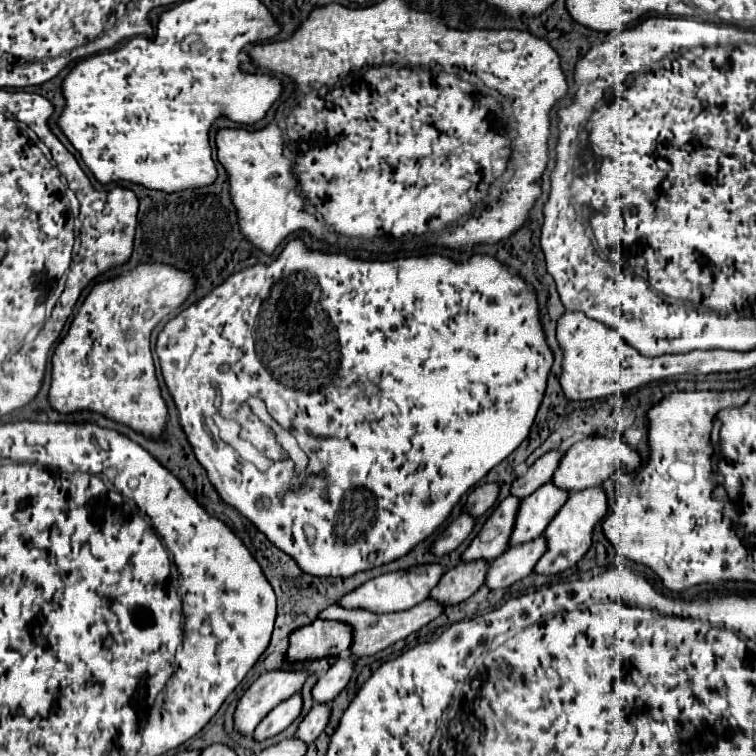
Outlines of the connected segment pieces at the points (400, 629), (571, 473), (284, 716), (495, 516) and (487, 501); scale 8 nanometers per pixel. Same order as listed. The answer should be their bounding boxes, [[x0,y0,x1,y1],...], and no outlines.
[[319,601,443,657],[551,435,641,493],[253,693,303,743],[461,497,519,561],[463,483,499,517]]

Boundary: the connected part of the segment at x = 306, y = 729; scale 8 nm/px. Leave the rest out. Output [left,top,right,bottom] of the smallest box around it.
[295,705,329,745]

